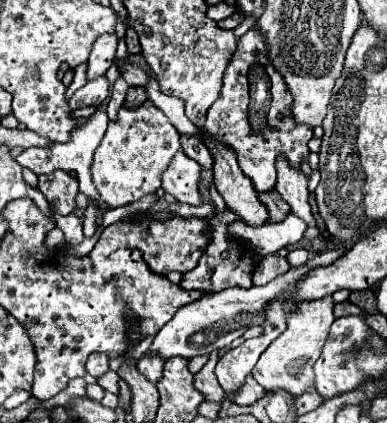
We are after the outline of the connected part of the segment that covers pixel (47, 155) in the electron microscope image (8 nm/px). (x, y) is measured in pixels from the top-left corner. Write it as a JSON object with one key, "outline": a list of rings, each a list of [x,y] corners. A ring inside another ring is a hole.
{"outline":[[[97,109],[87,121],[83,121],[81,125],[77,125],[71,135],[69,135],[69,141],[67,143],[53,143],[49,147],[29,147],[29,149],[23,149],[23,153],[17,157],[17,163],[21,167],[27,167],[31,169],[33,173],[41,175],[41,173],[53,173],[55,169],[63,169],[63,171],[73,171],[77,177],[79,177],[79,187],[81,187],[81,193],[87,193],[87,197],[95,197],[99,201],[99,193],[89,177],[89,165],[93,161],[93,155],[95,155],[95,149],[101,145],[103,141],[103,135],[107,131],[107,125],[109,125],[109,119],[107,119],[107,113],[105,109]]]}

